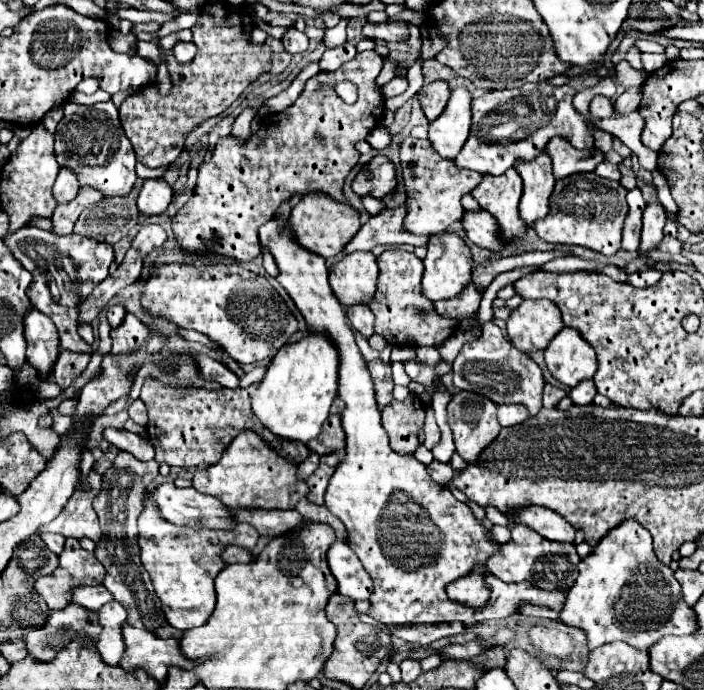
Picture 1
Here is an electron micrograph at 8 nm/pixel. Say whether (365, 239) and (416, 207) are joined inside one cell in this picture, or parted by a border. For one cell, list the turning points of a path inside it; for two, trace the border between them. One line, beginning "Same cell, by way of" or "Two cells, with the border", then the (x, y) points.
Two cells, with the border (405, 204), (407, 206), (407, 210), (404, 218), (404, 228), (409, 233), (415, 234), (417, 236), (431, 236)

